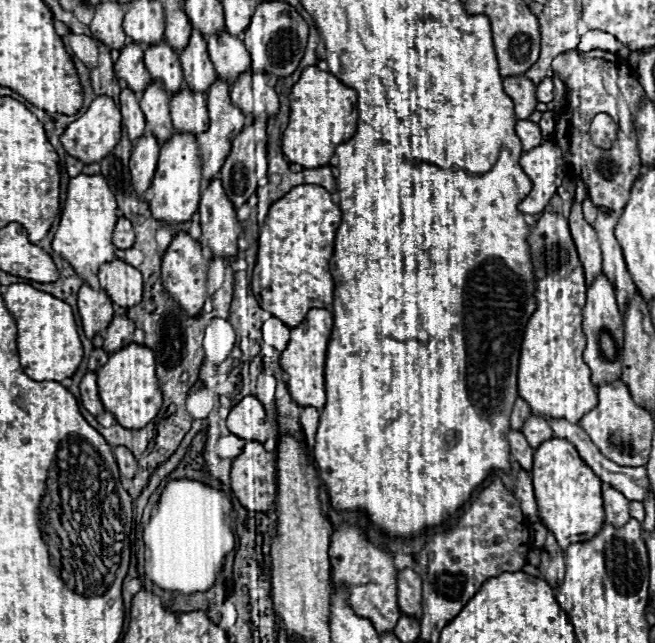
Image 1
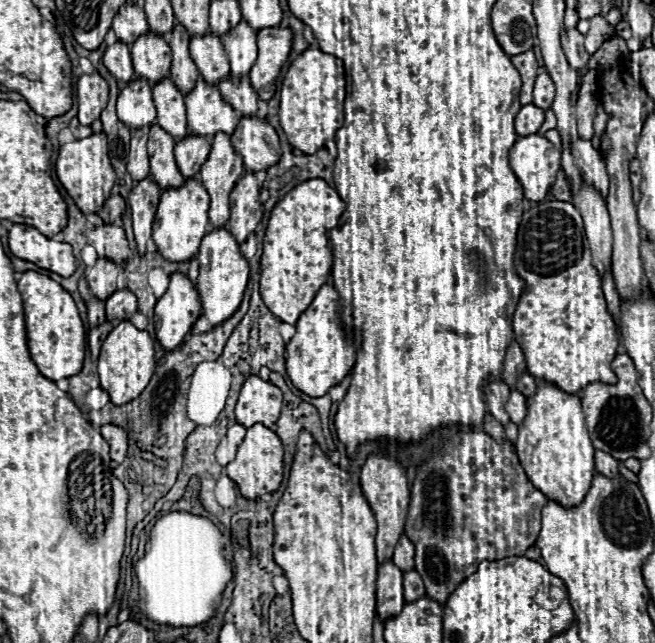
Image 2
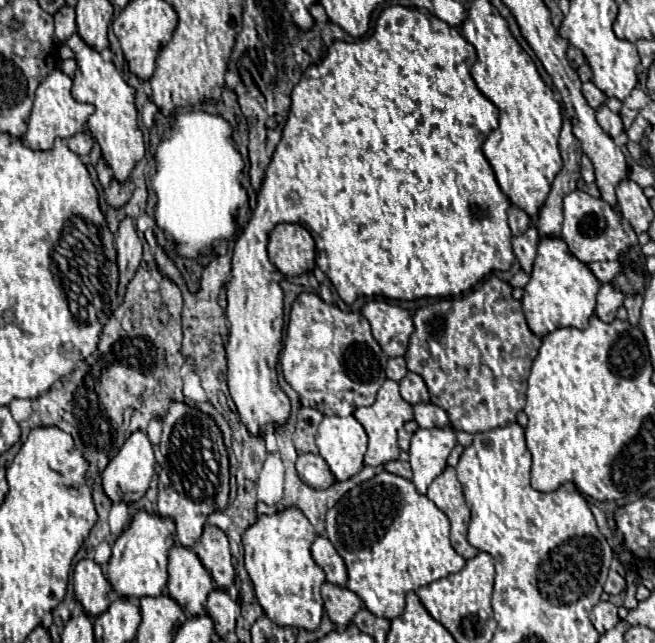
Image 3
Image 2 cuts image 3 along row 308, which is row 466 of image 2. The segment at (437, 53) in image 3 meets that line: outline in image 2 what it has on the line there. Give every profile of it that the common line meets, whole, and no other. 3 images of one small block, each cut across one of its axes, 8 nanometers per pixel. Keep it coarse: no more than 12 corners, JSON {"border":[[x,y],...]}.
{"border":[[264,424],[248,428],[226,474],[242,496],[282,484],[284,448]]}

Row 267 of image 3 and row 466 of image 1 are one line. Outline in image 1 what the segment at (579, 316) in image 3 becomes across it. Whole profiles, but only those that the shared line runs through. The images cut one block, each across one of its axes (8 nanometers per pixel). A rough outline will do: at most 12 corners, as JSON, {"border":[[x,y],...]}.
{"border":[[568,440],[534,452],[542,524],[562,550],[604,524],[600,478]]}

